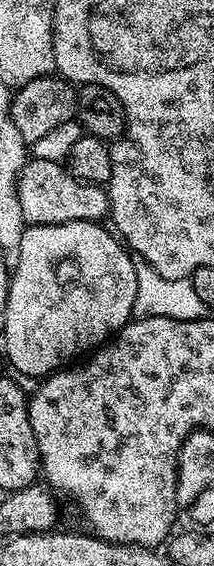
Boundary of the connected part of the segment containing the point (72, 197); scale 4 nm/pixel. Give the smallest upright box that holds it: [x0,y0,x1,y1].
[17,157,109,226]

